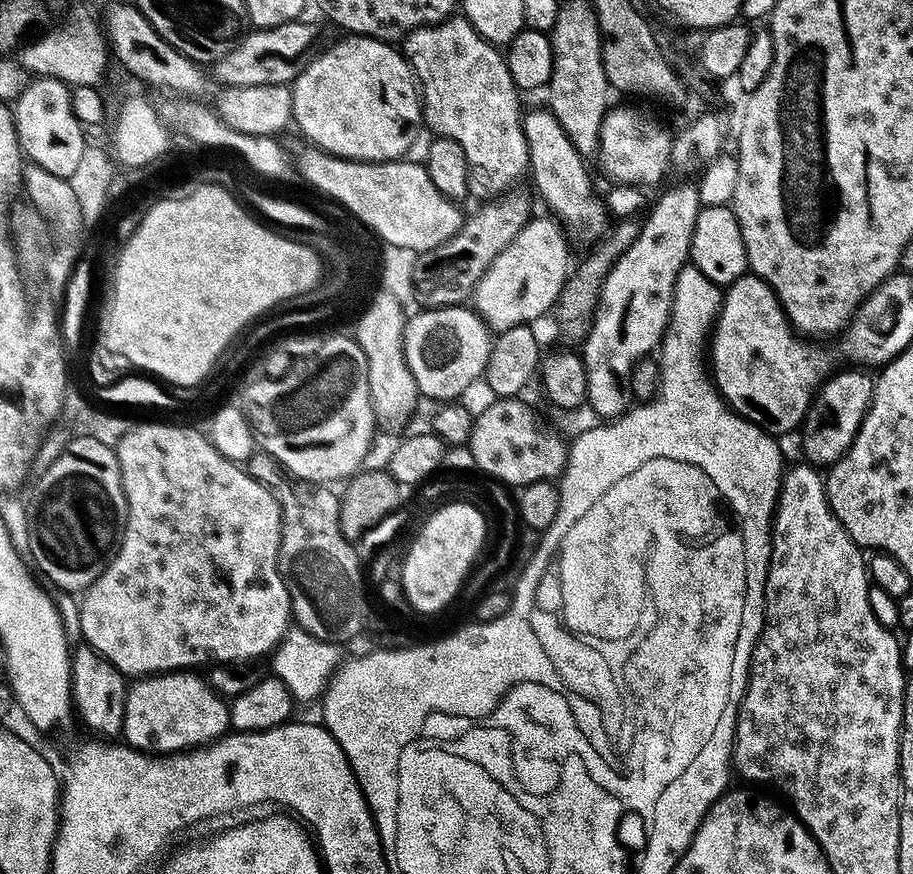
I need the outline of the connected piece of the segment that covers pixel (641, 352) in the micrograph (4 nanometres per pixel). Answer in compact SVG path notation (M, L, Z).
M695 183L676 184L669 192L664 192L656 200L652 209L647 209L648 217L643 217L637 240L610 268L597 303L592 328L582 343L584 369L588 383L587 407L592 407L605 421L623 416L633 403L631 374L638 358L647 357L663 341L664 331L668 329L668 319L672 313L674 286L681 268L689 263L692 250L694 222L698 222L701 210L700 189Z

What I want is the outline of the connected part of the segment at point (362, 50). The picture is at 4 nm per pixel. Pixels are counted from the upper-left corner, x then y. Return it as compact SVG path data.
M351 34L343 37L345 40L337 42L333 48L328 48L324 53L321 51L305 68L300 71L300 75L292 81L292 119L295 127L300 127L304 131L304 140L311 142L324 152L329 152L335 156L341 156L347 160L398 160L405 155L404 152L412 144L412 139L416 136L416 127L422 124L422 97L416 79L416 73L412 71L408 57L404 55L399 47L391 43L375 40L369 36L353 36Z

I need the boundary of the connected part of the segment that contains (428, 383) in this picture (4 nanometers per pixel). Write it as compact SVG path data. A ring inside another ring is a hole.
M428 306L425 309L425 312L420 312L417 316L412 314L407 317L407 324L404 327L406 366L413 375L421 397L429 396L430 399L436 400L435 402L452 402L462 396L466 386L483 377L494 336L483 318L471 307L434 308Z

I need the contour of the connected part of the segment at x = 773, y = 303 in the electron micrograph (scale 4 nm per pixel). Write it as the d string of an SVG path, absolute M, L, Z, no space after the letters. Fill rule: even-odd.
M751 274L740 276L723 289L720 313L716 315L716 323L710 333L710 375L714 387L728 407L765 432L771 432L777 438L783 437L783 432L795 433L804 423L812 397L834 372L831 354L816 344L819 343L797 335L776 291L765 280Z

